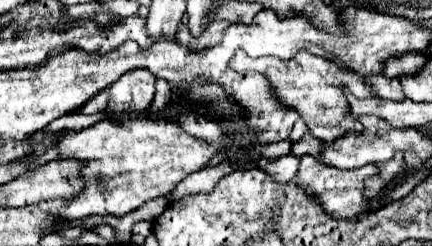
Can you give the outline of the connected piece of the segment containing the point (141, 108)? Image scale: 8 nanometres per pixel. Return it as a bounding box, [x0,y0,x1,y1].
[106,69,156,113]

